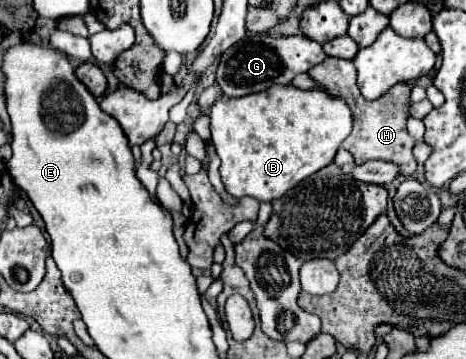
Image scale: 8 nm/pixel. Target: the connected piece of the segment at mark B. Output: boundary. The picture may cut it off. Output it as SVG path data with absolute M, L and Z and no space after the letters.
M291 84L287 86L271 86L271 90L259 94L247 94L241 98L221 96L211 108L211 134L215 150L221 158L221 180L225 190L235 196L251 196L259 202L273 202L281 198L287 190L295 188L301 180L315 174L323 166L331 164L341 142L351 134L353 118L349 106L331 98L323 90L299 90Z

